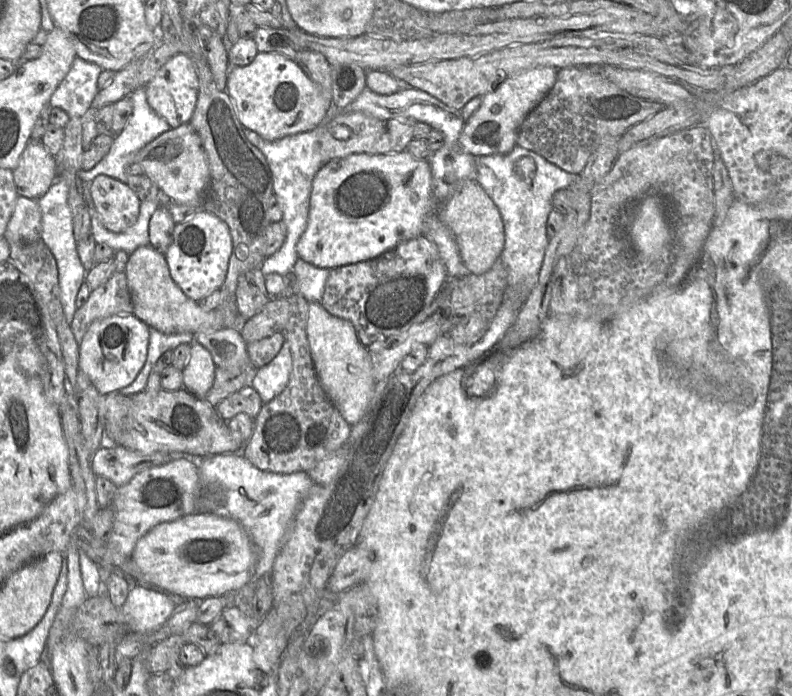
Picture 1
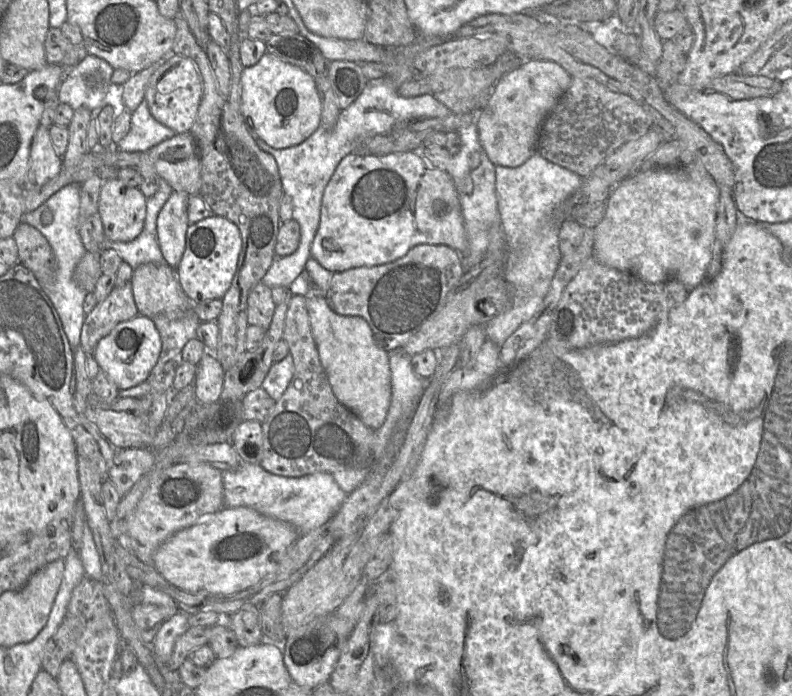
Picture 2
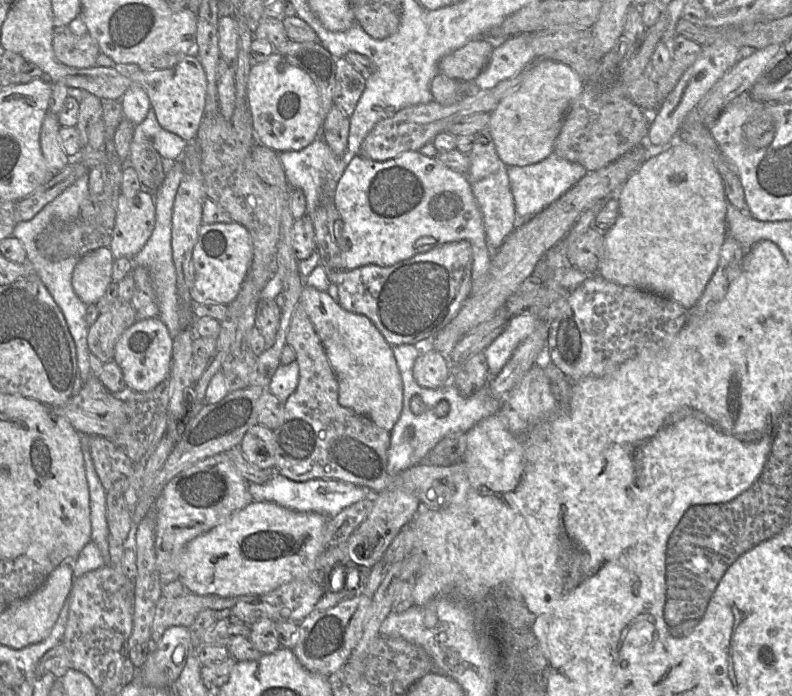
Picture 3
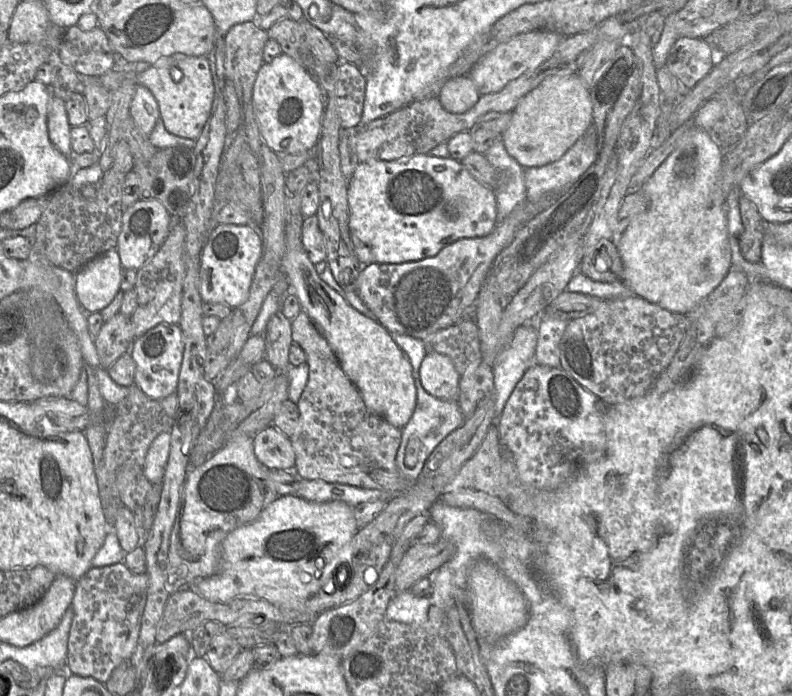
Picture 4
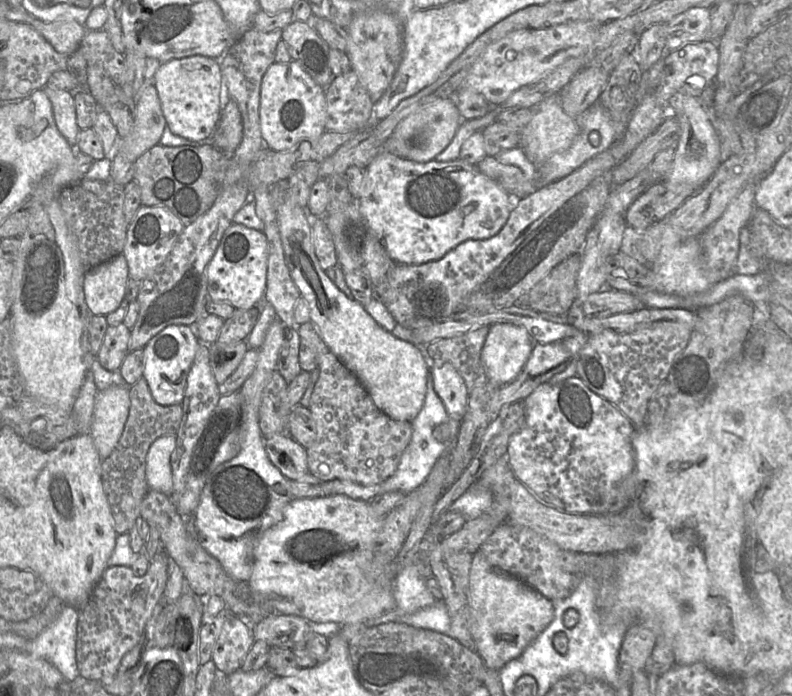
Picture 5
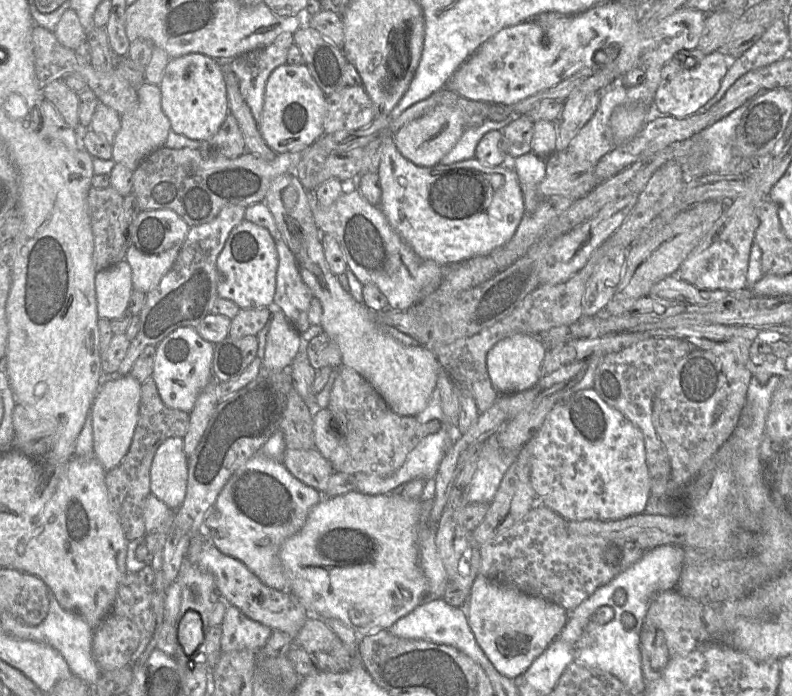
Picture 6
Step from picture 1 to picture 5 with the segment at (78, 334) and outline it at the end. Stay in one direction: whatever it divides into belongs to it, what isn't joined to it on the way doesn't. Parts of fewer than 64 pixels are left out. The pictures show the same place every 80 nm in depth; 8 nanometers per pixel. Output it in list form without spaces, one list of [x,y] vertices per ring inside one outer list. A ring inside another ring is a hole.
[[[124,323],[108,326],[96,360],[104,369],[118,372],[127,354],[129,339],[130,330]]]

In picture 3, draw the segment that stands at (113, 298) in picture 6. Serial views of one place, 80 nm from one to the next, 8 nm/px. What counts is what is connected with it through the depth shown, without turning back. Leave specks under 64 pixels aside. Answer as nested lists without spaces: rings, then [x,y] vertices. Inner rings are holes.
[[[102,247],[83,255],[77,262],[72,286],[78,297],[86,304],[95,304],[112,282],[115,257],[109,247]]]

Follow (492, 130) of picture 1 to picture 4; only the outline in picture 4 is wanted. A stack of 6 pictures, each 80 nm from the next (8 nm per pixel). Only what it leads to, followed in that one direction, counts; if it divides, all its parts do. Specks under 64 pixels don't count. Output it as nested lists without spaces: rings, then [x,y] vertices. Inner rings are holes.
[[[562,68],[547,76],[536,88],[526,94],[511,112],[511,122],[502,132],[501,141],[508,154],[521,166],[527,168],[547,165],[566,153],[592,124],[593,104],[589,95],[589,87],[579,77],[579,70]]]

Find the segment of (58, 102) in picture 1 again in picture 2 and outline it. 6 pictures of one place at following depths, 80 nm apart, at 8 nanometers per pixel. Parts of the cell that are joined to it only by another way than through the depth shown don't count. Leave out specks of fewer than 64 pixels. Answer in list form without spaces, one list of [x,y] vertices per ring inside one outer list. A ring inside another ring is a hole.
[[[87,55],[79,64],[65,67],[65,76],[57,89],[60,103],[70,105],[74,110],[86,108],[92,112],[93,117],[105,106],[114,108],[115,117],[124,109],[122,85],[110,83],[112,73],[115,71],[107,61],[94,55]]]

